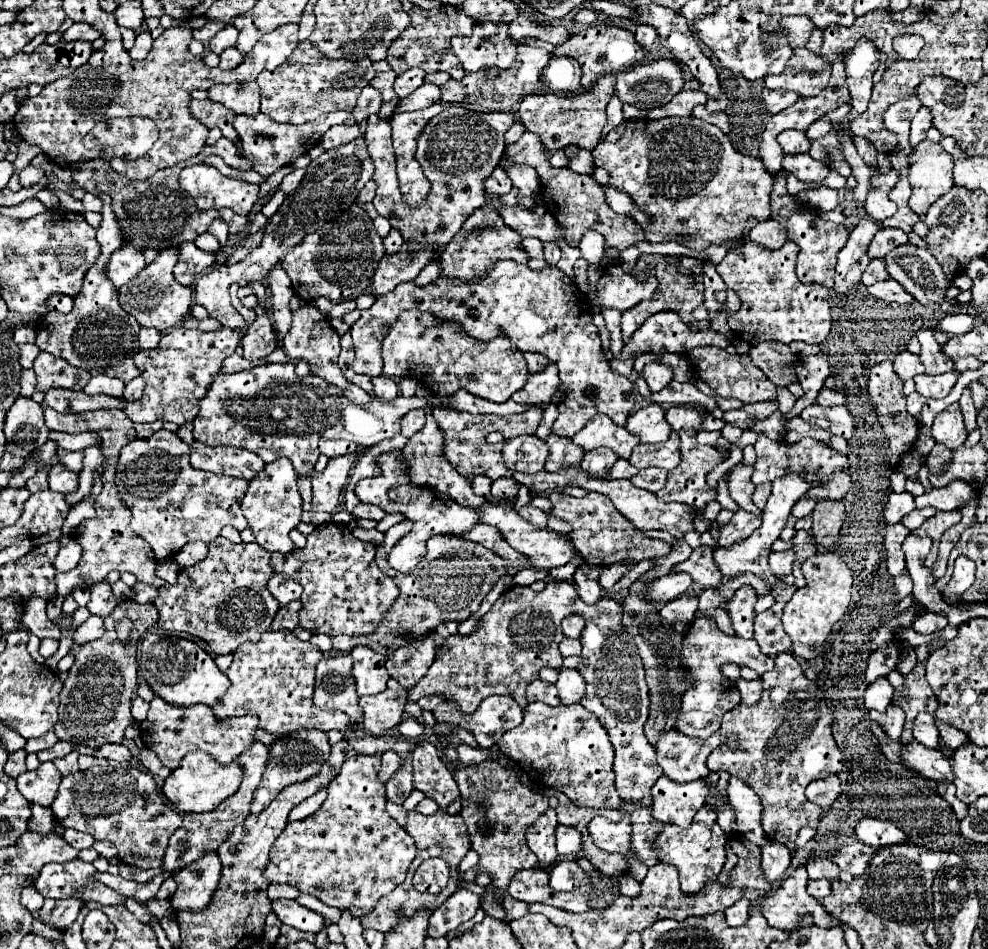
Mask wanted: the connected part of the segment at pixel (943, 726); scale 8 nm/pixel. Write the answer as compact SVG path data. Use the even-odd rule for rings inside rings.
M936 719L936 727L940 731L940 737L944 739L944 743L950 747L950 749L958 749L960 745L968 743L968 735L962 733L960 729L948 725L948 723L940 723L940 719Z

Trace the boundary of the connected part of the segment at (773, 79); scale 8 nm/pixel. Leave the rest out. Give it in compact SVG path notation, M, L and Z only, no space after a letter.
M796 47L788 67L778 75L768 75L764 79L768 89L790 89L804 97L816 97L822 89L828 87L830 65L816 53Z

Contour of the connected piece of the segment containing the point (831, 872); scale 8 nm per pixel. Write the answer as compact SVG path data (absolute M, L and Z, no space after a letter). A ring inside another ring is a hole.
M812 859L806 865L810 879L828 879L828 881L836 881L838 879L838 867L830 861L830 859Z

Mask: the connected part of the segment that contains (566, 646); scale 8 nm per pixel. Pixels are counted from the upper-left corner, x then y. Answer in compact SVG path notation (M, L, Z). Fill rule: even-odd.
M562 639L562 643L560 643L560 653L562 653L562 657L570 657L570 655L580 655L580 641L578 639Z

